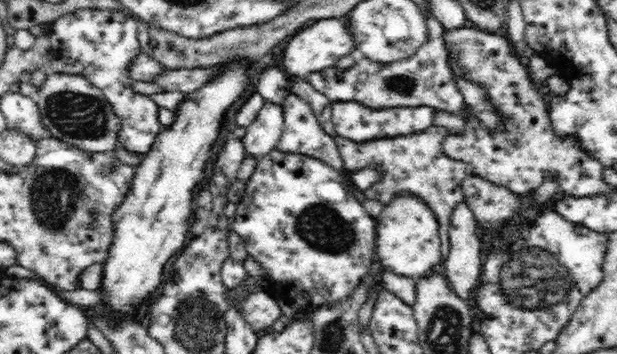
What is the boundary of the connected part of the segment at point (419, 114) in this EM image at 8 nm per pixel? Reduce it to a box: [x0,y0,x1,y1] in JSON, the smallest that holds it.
[332,101,435,141]

